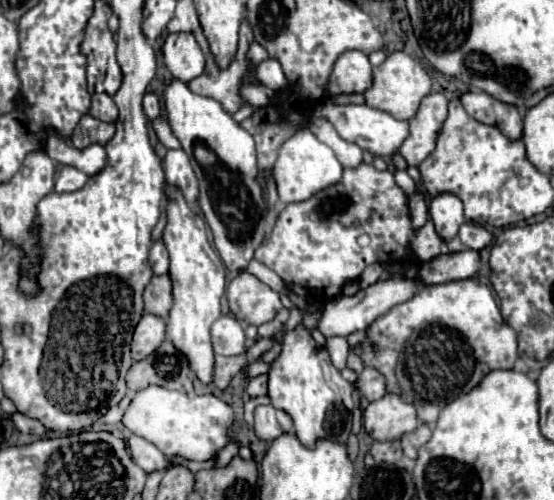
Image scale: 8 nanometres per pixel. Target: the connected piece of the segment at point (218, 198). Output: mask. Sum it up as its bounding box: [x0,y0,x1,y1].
[164,79,268,273]

